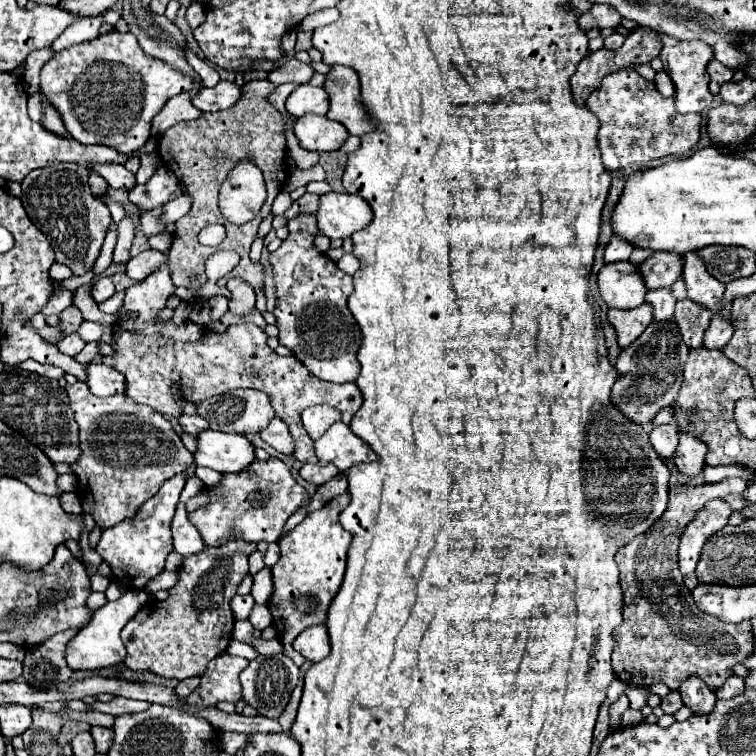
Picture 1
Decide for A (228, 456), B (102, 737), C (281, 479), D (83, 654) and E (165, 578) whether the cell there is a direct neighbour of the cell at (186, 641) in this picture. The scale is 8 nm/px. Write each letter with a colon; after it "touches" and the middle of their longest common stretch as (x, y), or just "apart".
A: apart
B: apart
C: touches (230, 540)
D: touches (124, 626)
E: touches (174, 582)

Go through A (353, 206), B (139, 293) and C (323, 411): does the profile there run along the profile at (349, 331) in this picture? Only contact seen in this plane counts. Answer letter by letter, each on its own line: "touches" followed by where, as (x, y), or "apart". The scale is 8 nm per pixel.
A: touches (317, 224)
B: touches (318, 376)
C: apart

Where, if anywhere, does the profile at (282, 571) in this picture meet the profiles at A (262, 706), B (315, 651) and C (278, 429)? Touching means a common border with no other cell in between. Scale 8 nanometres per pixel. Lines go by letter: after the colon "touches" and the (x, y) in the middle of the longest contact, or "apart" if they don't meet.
A: touches (291, 659)
B: touches (299, 634)
C: apart

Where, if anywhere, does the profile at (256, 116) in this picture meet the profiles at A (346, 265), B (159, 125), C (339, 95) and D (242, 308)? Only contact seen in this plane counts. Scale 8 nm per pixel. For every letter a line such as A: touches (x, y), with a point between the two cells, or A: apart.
A: apart
B: touches (180, 122)
C: apart
D: touches (243, 280)

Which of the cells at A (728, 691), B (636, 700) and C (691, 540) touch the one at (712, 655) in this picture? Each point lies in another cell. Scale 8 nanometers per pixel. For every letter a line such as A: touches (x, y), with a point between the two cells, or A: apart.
A: touches (724, 682)
B: touches (638, 686)
C: touches (685, 528)

